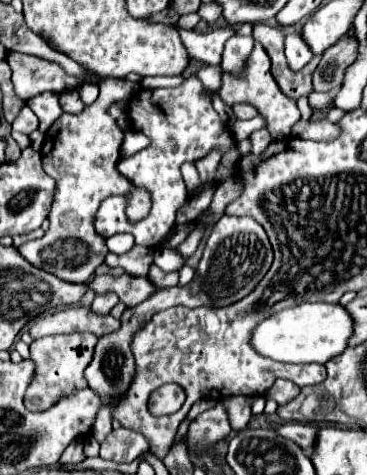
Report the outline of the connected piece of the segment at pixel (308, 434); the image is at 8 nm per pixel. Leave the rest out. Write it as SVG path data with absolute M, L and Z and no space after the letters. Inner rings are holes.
M282 423L282 425L274 427L274 431L286 439L292 439L294 443L298 443L308 458L311 457L314 439L316 439L316 427L306 425L306 423Z

